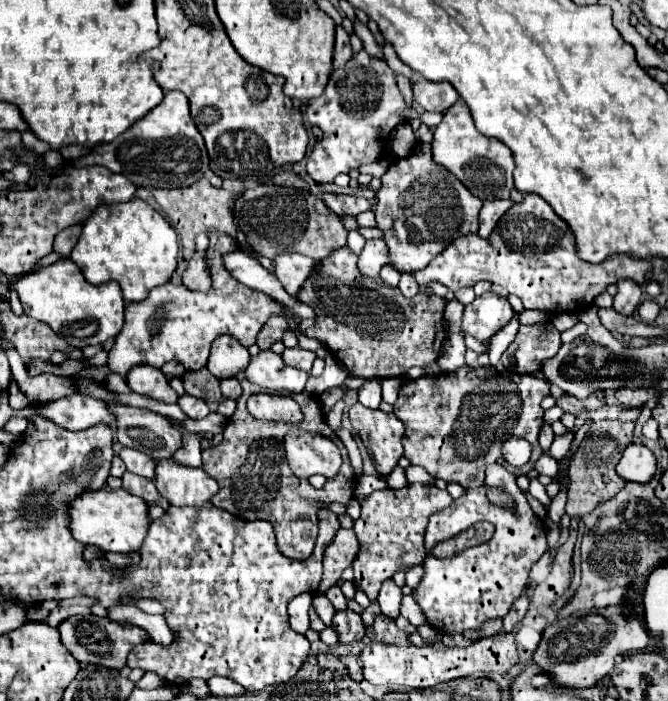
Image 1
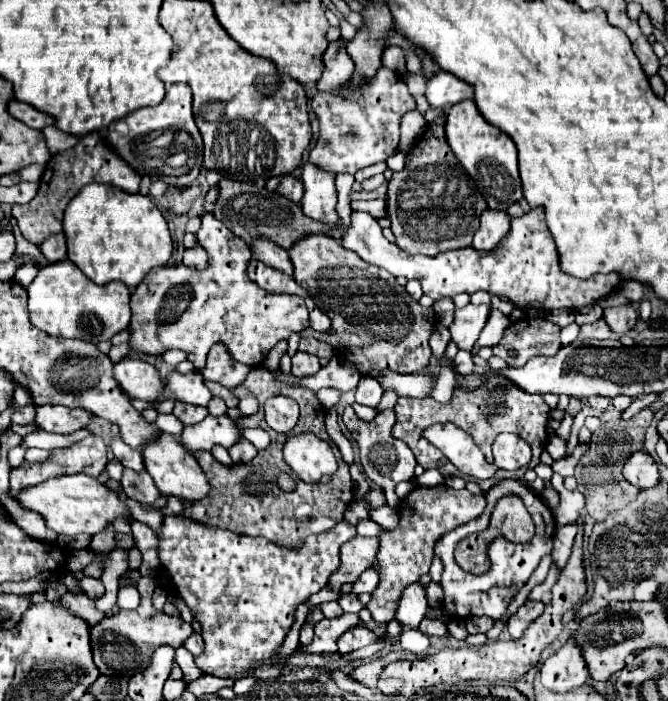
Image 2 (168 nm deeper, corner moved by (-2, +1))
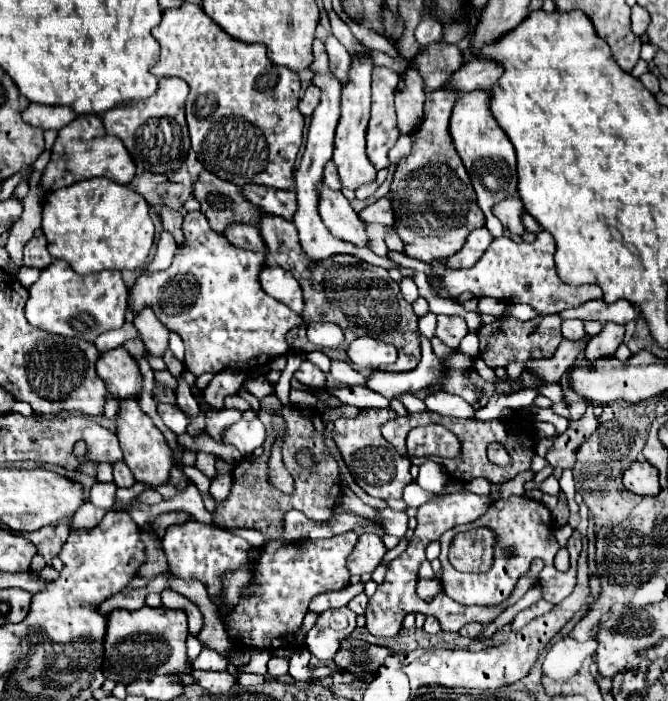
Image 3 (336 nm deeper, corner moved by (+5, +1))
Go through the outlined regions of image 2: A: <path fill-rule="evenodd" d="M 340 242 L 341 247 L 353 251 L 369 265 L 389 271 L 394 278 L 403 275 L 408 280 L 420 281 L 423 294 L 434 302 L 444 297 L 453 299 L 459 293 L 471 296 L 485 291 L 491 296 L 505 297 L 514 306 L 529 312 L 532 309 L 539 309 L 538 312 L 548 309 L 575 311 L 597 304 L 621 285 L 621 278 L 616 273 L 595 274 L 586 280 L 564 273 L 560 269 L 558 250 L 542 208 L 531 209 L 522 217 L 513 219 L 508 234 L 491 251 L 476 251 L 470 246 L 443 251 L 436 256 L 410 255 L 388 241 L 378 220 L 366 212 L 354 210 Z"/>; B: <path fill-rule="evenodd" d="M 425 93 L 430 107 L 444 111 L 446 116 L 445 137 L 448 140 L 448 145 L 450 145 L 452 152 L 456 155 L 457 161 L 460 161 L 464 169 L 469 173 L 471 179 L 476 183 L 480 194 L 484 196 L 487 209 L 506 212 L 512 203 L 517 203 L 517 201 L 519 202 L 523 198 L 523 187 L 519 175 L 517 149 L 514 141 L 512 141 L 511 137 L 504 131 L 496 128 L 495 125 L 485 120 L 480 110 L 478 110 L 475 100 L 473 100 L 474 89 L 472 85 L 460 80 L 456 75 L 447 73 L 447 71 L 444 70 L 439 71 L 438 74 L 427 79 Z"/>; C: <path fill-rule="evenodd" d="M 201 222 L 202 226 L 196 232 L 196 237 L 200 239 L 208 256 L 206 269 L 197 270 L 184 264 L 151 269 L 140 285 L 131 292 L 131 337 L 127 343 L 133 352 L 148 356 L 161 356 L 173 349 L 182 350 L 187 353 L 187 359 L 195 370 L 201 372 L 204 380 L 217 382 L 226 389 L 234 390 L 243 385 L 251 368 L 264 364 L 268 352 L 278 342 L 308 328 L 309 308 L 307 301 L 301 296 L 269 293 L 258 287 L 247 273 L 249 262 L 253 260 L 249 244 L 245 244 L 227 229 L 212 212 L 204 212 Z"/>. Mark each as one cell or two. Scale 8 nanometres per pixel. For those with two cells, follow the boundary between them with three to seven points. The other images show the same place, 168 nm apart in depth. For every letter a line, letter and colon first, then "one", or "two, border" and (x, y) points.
A: one
B: two, border (472, 99), (465, 98), (460, 100), (444, 111)
C: two, border (251, 367), (236, 360), (225, 349), (224, 345), (218, 342), (209, 349), (201, 372)

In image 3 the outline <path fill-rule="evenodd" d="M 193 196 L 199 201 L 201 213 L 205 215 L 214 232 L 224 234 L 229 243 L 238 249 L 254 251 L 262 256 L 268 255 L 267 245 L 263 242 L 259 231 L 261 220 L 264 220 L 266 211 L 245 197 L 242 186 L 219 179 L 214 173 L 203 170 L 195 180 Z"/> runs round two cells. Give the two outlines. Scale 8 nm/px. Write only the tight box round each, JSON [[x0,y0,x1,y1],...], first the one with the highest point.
[[193,170,266,234],[224,224,268,256]]

